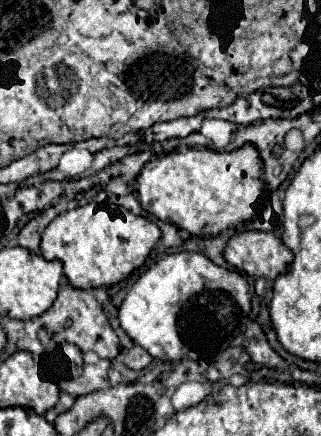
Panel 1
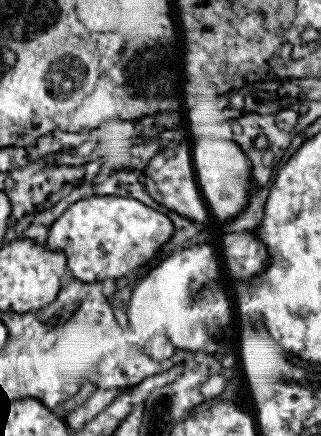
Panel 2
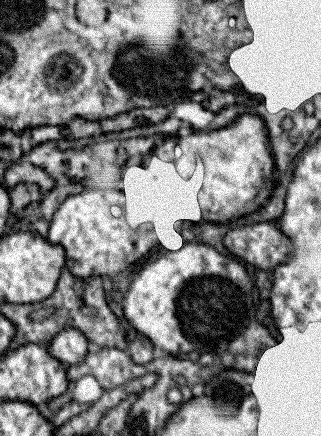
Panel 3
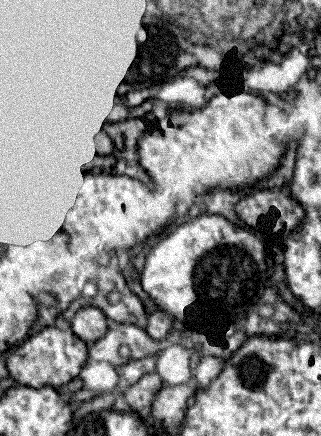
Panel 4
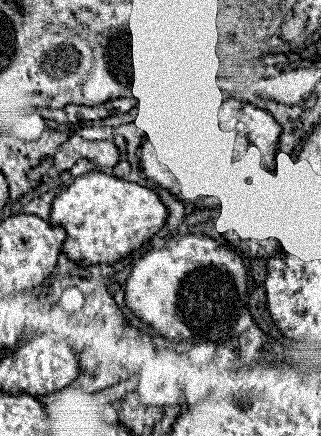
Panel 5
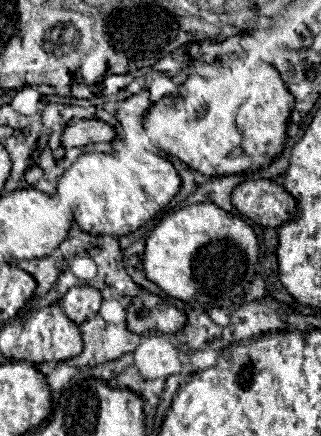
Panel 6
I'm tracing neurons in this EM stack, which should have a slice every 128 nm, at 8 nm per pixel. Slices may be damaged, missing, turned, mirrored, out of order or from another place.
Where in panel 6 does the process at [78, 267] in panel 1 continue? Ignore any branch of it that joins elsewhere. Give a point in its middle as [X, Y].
[118, 188]

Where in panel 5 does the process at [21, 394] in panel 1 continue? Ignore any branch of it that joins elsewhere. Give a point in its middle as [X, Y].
[45, 365]

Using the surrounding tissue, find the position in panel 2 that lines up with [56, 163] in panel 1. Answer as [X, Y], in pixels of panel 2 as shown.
[60, 162]

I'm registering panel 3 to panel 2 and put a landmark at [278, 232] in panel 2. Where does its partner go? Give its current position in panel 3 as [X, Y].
[297, 228]

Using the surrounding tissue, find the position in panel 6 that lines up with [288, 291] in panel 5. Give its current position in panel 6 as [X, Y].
[299, 263]

